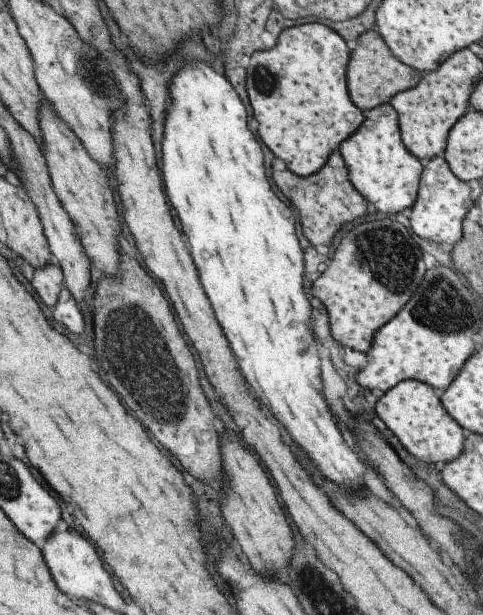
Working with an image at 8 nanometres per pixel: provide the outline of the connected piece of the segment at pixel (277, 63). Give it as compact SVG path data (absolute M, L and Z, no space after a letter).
M308 23L284 29L273 50L255 51L247 66L247 94L259 122L259 136L269 150L285 160L287 168L301 177L319 172L341 142L353 136L365 120L365 113L353 106L347 88L350 48L339 33L321 23Z

